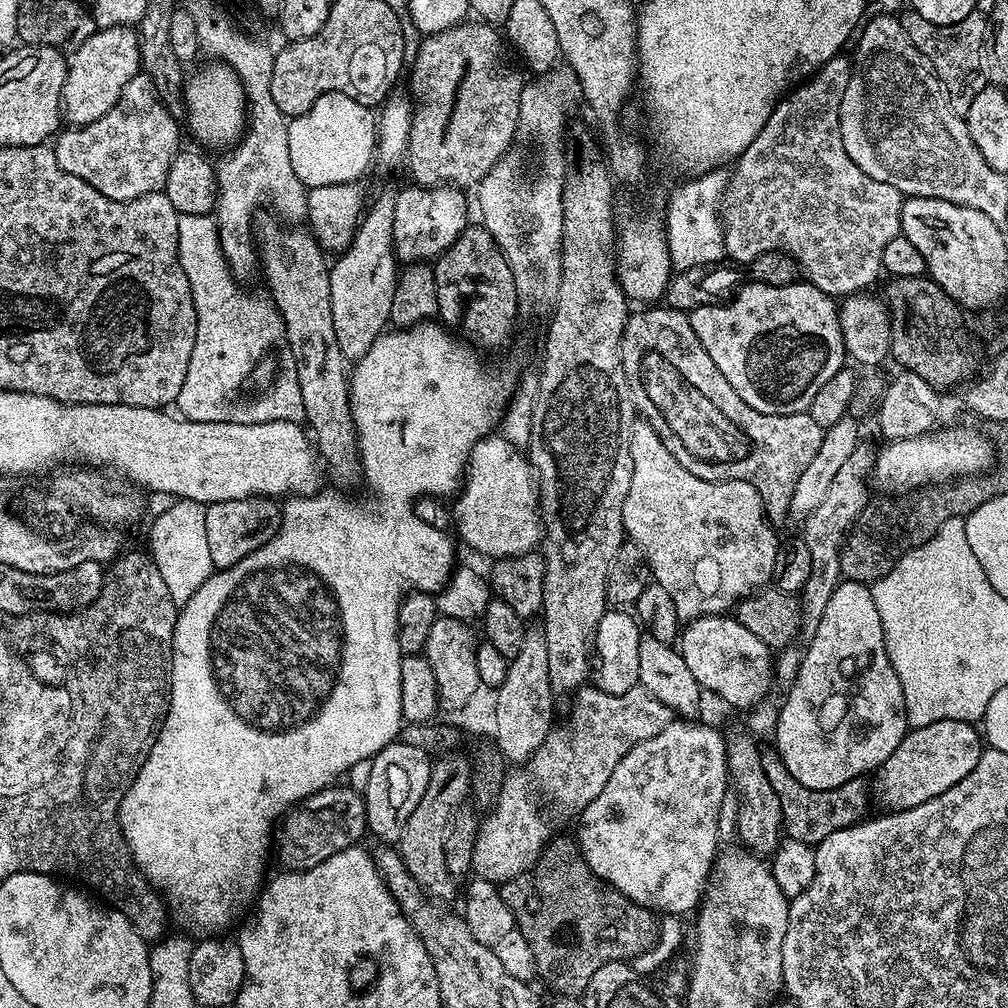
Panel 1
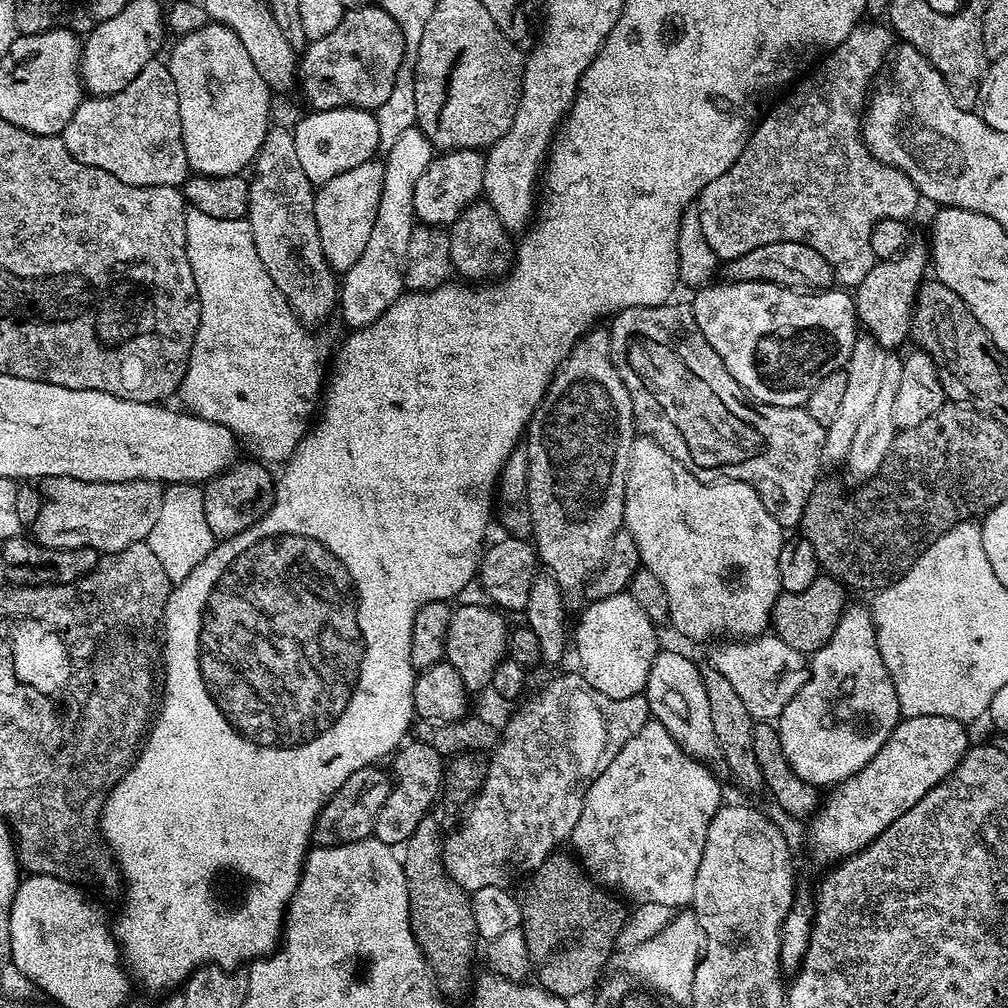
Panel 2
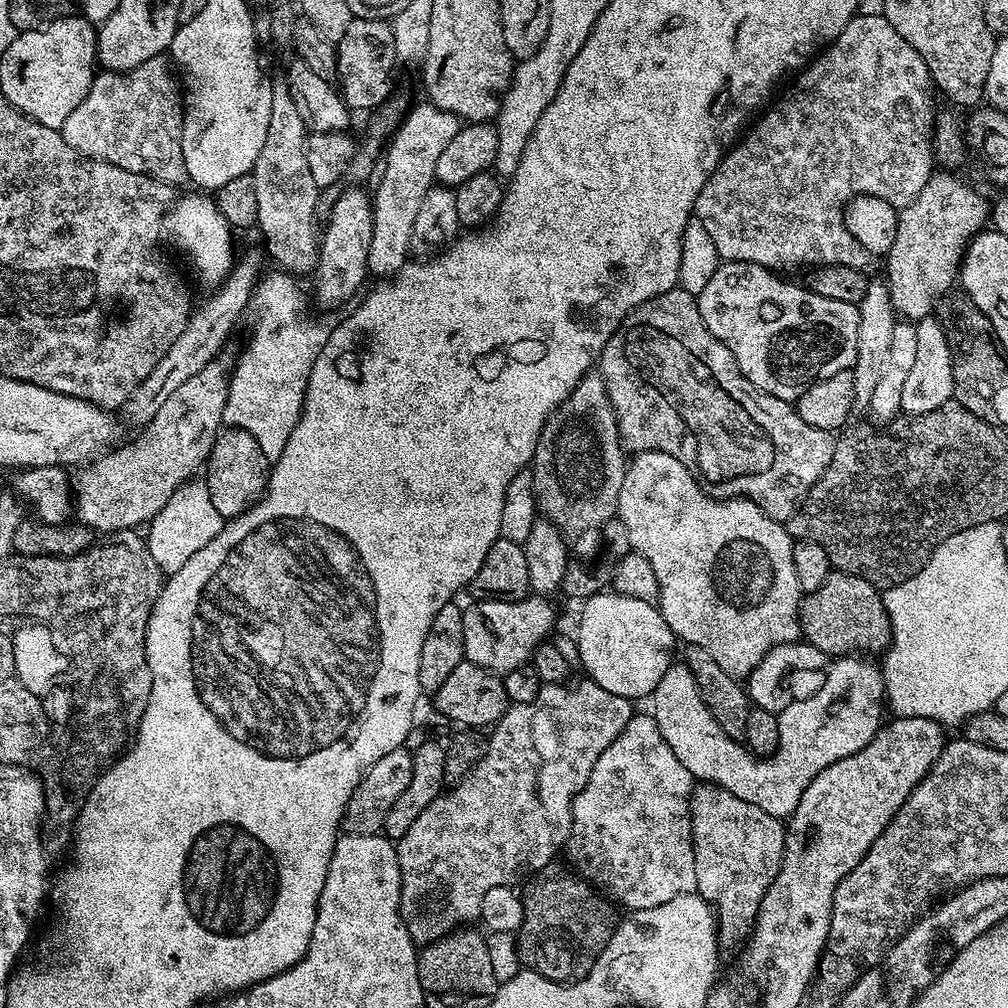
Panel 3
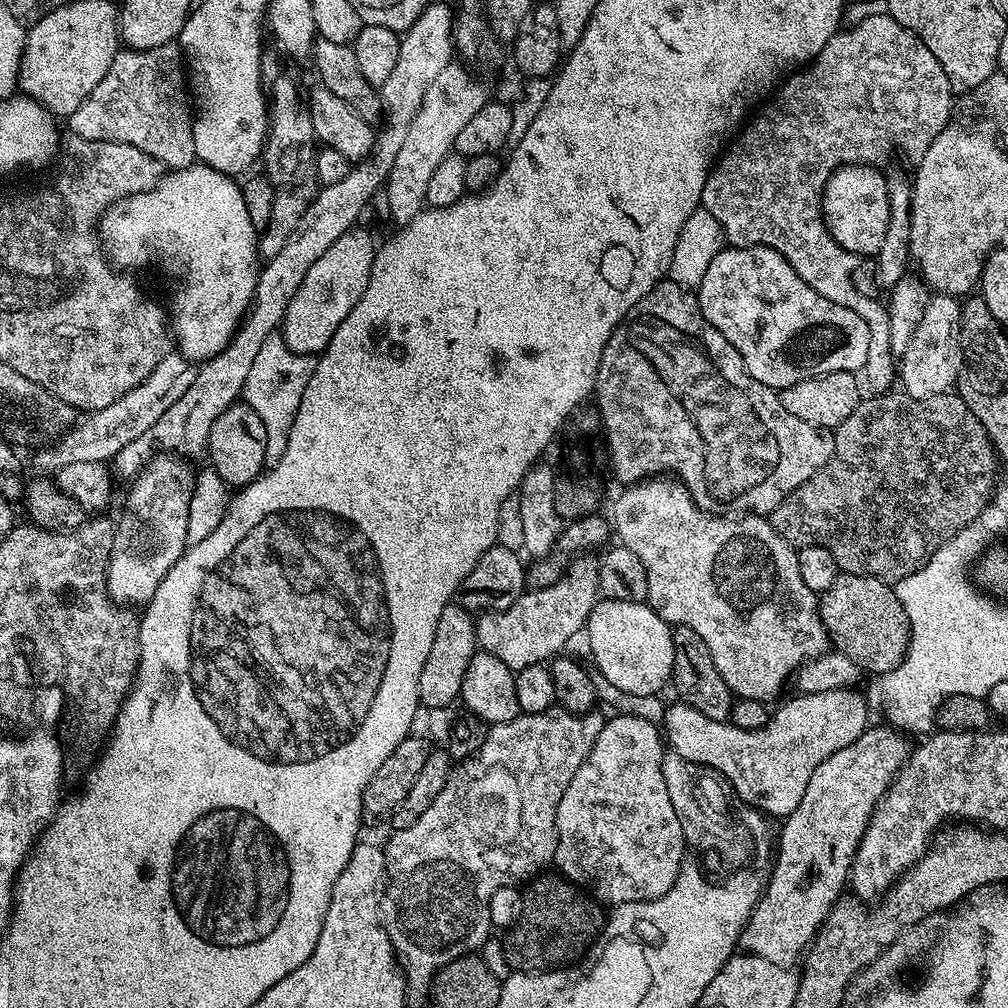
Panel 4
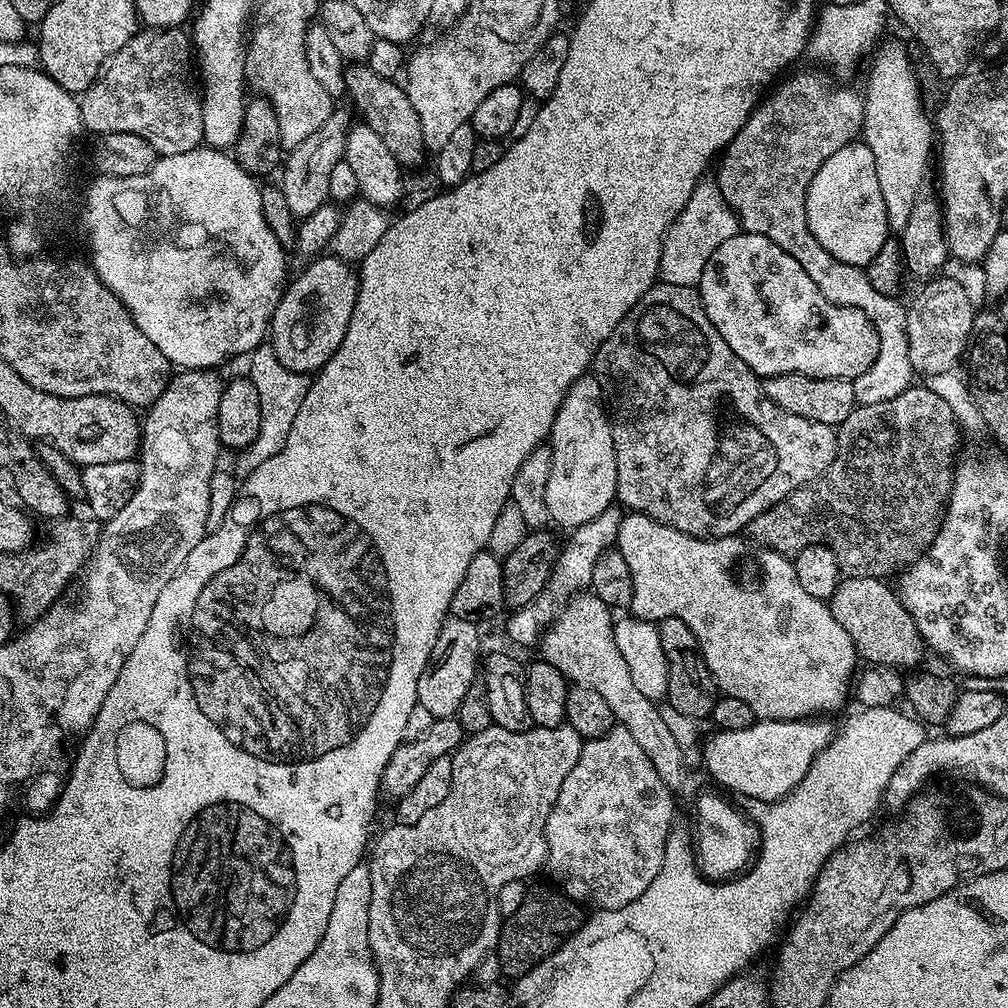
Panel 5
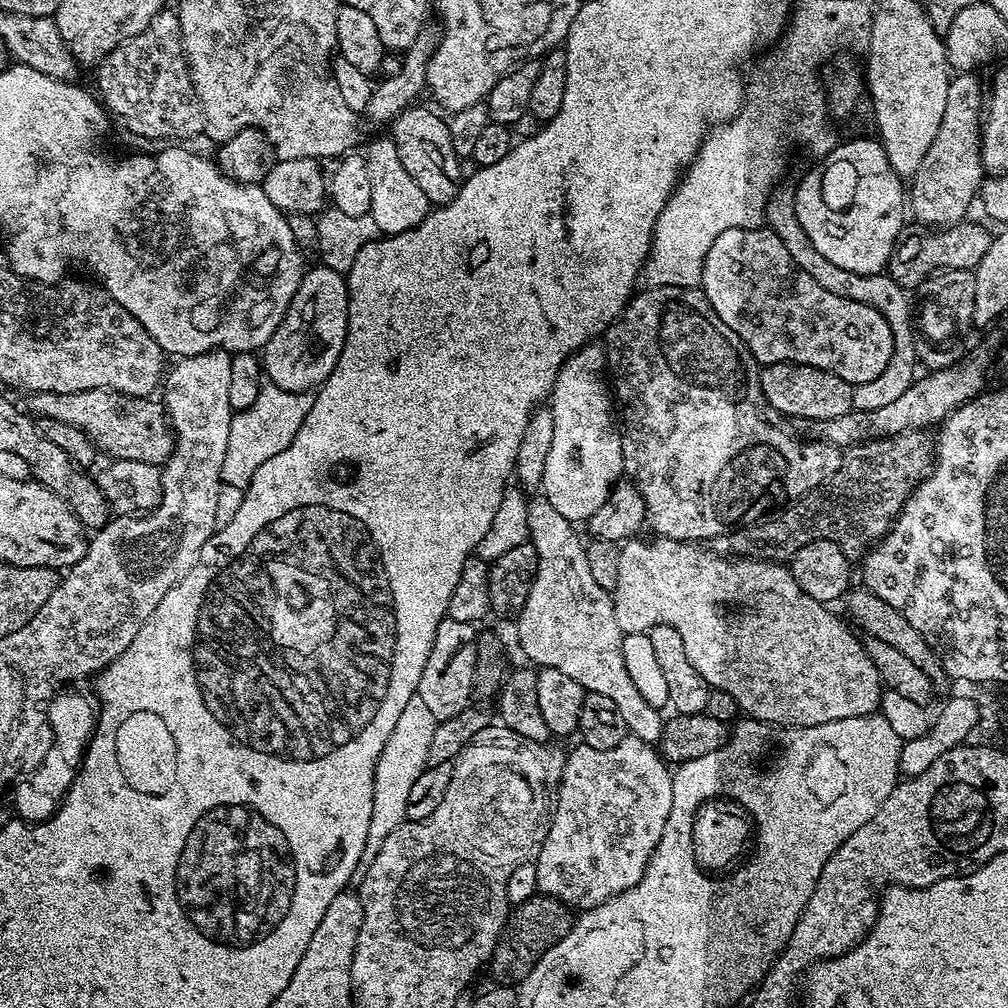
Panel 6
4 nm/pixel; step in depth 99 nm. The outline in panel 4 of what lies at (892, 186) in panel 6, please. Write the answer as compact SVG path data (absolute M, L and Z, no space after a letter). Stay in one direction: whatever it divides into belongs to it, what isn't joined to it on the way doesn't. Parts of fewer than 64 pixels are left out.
M846 164L826 182L824 187L824 221L838 246L850 250L861 258L875 257L880 251L882 241L886 238L886 226L890 226L890 198L888 197L889 181L877 167L871 164Z

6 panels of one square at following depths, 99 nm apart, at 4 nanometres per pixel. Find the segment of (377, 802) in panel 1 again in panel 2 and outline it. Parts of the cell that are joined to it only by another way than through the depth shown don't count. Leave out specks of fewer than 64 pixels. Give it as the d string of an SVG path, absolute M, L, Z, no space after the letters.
M413 739L395 753L392 762L390 772L394 779L391 781L386 802L378 810L372 836L387 844L402 846L408 841L410 834L414 834L414 830L418 828L418 822L429 815L428 810L432 803L434 803L433 806L437 803L444 783L446 760L438 750L434 750L433 746Z

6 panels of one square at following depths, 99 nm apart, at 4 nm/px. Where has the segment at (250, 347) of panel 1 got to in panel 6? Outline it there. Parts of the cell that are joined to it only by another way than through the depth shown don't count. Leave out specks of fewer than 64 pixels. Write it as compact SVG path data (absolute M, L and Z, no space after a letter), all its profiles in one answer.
M271 382L261 383L258 398L254 406L245 412L237 412L230 422L230 438L226 442L226 459L222 462L221 481L230 486L245 489L254 478L254 470L262 466L274 454L282 454L290 442L294 442L294 434L302 430L302 422L306 422L306 414L314 406L315 391L291 392L282 390L282 386L274 386Z

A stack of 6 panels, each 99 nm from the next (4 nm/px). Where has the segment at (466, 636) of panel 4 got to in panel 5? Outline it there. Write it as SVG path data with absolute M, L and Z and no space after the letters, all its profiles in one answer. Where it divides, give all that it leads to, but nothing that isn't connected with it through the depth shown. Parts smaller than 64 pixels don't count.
M451 614L442 622L442 630L438 630L438 642L434 642L426 670L422 670L422 678L418 678L416 695L416 703L426 706L434 718L455 716L458 706L462 706L462 698L466 698L466 690L470 690L470 682L477 680L482 664L480 631L477 625L471 624L466 618Z

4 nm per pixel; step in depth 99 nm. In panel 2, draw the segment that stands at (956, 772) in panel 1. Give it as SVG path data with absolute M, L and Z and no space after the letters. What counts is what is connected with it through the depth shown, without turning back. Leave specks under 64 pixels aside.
M910 716L901 719L895 730L886 738L882 750L858 770L850 778L846 778L831 789L829 796L823 797L822 803L812 817L807 821L808 848L820 860L843 862L849 856L857 856L863 848L868 848L886 831L891 824L898 822L910 806L918 806L938 782L942 782L956 769L960 759L968 753L970 741L968 732L961 721L941 716Z

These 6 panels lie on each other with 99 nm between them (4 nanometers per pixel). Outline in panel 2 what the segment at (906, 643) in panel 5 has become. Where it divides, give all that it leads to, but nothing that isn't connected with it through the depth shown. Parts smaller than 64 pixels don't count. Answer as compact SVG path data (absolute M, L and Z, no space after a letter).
M827 574L817 576L816 581L806 590L784 592L776 599L770 617L775 635L780 636L782 642L786 642L786 646L794 646L794 650L805 654L817 652L828 643L838 626L841 614L846 610L844 595L846 595L844 585Z

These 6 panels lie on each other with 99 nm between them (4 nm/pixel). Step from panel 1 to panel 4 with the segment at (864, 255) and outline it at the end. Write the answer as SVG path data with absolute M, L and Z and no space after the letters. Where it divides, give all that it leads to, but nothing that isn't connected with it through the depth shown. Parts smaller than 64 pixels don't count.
M885 14L883 16L866 18L865 21L859 21L836 32L834 38L830 38L830 42L826 42L826 46L822 46L822 50L815 60L811 61L803 70L789 75L775 89L771 99L751 117L751 120L753 119L752 125L750 125L750 120L747 127L727 145L723 155L713 163L706 178L706 186L702 190L700 202L703 211L709 212L720 223L720 230L724 234L725 241L731 247L749 248L755 244L761 244L767 248L772 248L778 254L782 254L782 258L786 258L786 262L790 262L790 266L794 266L798 278L802 278L802 282L806 282L806 286L810 286L815 292L822 294L826 298L830 298L830 302L854 310L854 314L858 314L858 318L862 318L862 322L866 322L866 326L870 330L870 354L866 354L866 362L862 369L862 384L872 394L883 394L889 391L898 380L898 360L897 357L892 355L892 347L890 346L888 309L877 297L858 294L858 290L854 290L854 266L860 264L861 257L854 255L853 252L846 250L842 246L838 246L838 242L834 242L834 238L824 221L824 187L828 179L835 174L836 169L842 168L846 164L884 166L882 164L891 158L892 151L896 147L901 148L912 159L912 162L918 162L924 157L926 150L930 150L930 142L934 142L934 138L938 138L940 131L947 126L948 119L952 117L953 107L954 89L950 78L946 78L946 70L942 70L942 62L938 62L938 58L934 58L934 54L930 54L930 50L921 40L913 32L907 32L893 16Z

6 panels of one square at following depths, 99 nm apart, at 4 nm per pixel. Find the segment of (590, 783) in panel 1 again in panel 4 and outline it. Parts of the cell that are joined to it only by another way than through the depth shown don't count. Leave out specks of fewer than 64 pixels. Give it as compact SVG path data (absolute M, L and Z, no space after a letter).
M549 710L530 714L529 712L515 716L510 722L493 724L486 734L486 742L478 749L473 756L467 760L461 760L455 765L446 782L442 786L442 794L430 802L426 814L414 822L414 826L397 828L391 834L388 844L386 843L386 855L388 858L388 871L386 873L386 887L382 892L380 900L380 921L384 924L386 934L396 951L396 958L400 961L400 967L404 970L405 985L413 997L429 995L432 987L432 979L442 966L454 962L454 958L470 956L481 951L487 940L493 935L494 929L490 922L490 898L494 890L499 888L510 888L523 885L531 881L537 874L543 873L544 868L553 863L556 858L556 807L562 802L562 794L566 794L566 786L570 786L570 778L578 774L578 766L586 762L594 742L598 742L598 734L602 734L602 726L605 722L599 711L590 712L566 712L563 710Z

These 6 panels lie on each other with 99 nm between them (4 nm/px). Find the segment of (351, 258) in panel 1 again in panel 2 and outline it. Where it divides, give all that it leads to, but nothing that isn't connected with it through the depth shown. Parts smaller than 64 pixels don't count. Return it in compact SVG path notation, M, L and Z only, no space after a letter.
M413 126L398 138L384 160L382 202L378 206L378 218L374 218L374 230L366 241L366 250L362 250L362 258L342 273L339 281L338 316L349 324L349 329L364 328L374 322L405 291L407 246L418 224L414 190L418 178L422 178L426 166L430 166L433 155L434 149L426 134Z

